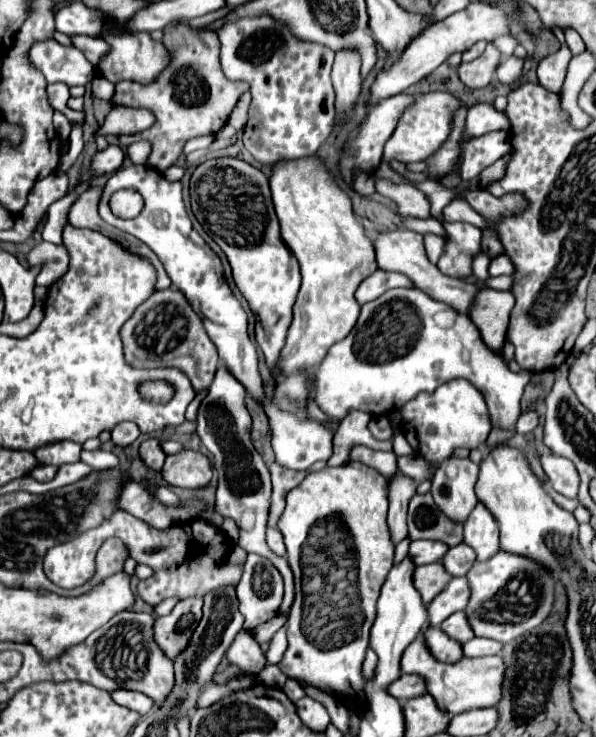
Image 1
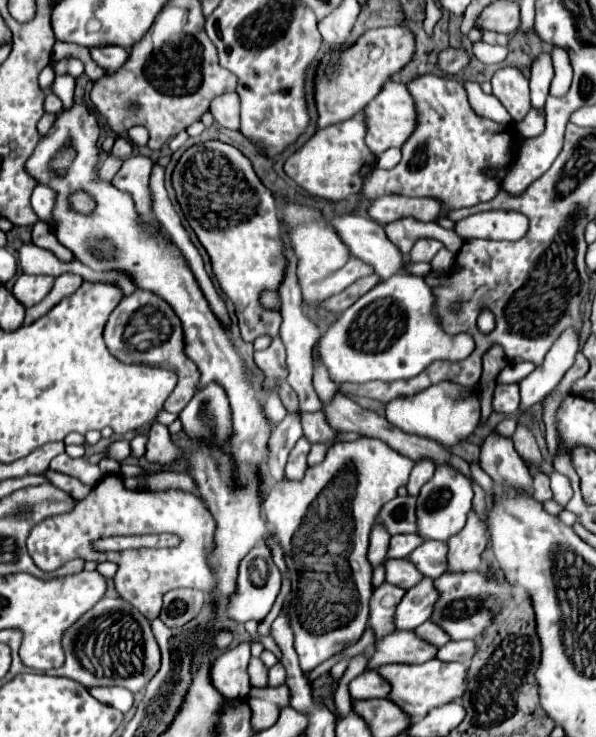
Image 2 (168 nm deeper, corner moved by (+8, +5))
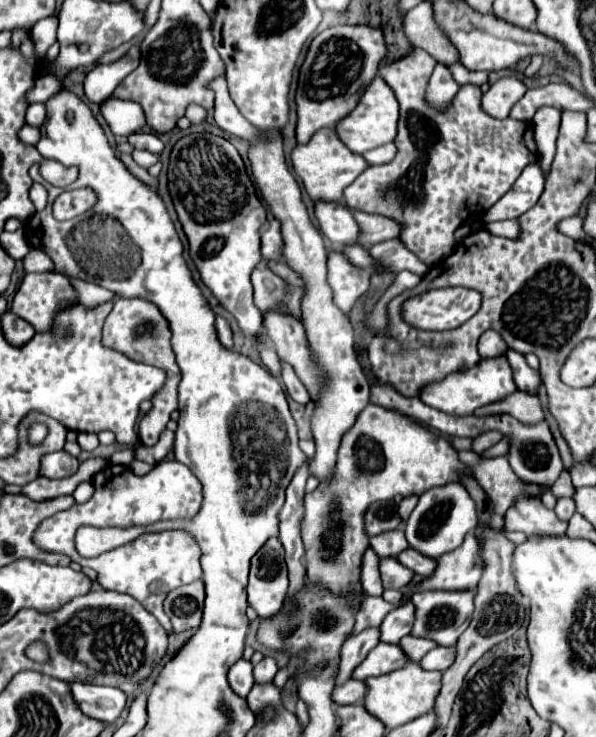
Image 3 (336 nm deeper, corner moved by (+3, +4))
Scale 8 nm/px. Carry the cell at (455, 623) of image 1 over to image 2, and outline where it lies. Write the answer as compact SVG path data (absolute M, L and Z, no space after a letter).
M424 622L424 624L420 624L416 630L414 630L414 634L418 636L418 638L422 638L424 642L428 642L428 644L432 644L432 646L436 646L436 648L440 648L440 646L444 646L450 638L444 634L444 630L440 630L434 622Z

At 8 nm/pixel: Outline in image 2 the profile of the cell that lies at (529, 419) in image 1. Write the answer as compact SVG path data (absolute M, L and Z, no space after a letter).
M504 418L504 420L494 428L494 432L496 432L498 436L504 436L504 438L510 438L510 436L514 434L514 430L516 430L516 420L514 420L514 418Z

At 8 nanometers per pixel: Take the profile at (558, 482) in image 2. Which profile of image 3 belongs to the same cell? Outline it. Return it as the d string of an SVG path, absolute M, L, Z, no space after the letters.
M561 497L561 499L557 501L555 513L557 513L557 517L559 517L559 519L569 521L569 519L571 519L571 515L575 513L575 501L573 501L571 497Z

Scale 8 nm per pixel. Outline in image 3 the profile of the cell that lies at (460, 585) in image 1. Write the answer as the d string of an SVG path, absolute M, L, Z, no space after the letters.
M407 599L401 607L389 611L379 627L381 641L385 643L399 643L405 635L413 629L413 601Z

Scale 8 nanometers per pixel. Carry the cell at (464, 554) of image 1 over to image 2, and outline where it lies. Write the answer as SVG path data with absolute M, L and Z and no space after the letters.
M424 542L412 550L408 560L420 570L422 576L434 580L446 572L446 552L448 546L444 542Z

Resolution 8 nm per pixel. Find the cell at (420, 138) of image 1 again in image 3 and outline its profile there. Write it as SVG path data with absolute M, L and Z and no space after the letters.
M375 77L373 83L365 89L361 103L355 107L355 111L351 115L347 115L343 121L337 123L337 133L341 135L341 141L351 151L365 153L365 151L371 151L379 145L393 141L395 135L397 135L397 123L399 123L397 99L395 99L393 91L389 89L389 85L385 81L381 77Z

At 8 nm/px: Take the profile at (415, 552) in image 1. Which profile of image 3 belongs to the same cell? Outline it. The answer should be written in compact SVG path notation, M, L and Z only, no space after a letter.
M395 529L371 537L371 547L379 557L397 557L401 551L409 549L409 543L405 539L405 533L401 529Z

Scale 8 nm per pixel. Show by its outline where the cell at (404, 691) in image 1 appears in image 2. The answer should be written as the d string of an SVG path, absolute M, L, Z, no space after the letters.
M372 670L362 672L348 684L348 692L352 700L366 700L366 698L386 698L388 694L388 682L382 682L382 678Z

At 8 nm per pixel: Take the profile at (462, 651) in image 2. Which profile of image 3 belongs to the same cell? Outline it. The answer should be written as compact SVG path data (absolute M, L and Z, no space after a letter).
M439 645L421 659L421 667L429 669L429 671L445 671L453 665L455 657L457 657L455 647L441 647Z

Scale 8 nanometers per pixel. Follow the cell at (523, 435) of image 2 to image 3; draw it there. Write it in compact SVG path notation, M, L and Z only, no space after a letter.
M515 391L513 395L475 411L475 415L495 415L495 413L509 413L525 425L533 425L533 423L539 423L543 419L539 397L527 395L523 391Z

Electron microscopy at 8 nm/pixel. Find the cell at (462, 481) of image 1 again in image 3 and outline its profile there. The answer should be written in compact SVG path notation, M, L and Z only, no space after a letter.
M447 483L445 487L433 487L419 497L419 503L409 515L403 531L411 549L431 559L439 559L439 555L457 549L463 543L467 531L475 527L477 527L477 513L471 495L461 483Z

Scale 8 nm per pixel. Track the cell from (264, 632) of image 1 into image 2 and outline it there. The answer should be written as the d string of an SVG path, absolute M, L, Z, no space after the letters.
M244 642L236 648L220 654L212 664L212 684L228 700L244 700L250 692L248 680L248 662L250 662L250 642Z

